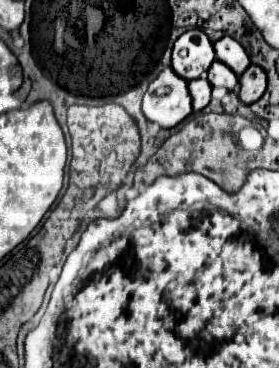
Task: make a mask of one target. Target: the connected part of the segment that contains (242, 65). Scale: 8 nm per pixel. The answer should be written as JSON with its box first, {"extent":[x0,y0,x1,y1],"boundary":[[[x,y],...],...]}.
{"extent":[214,35,250,75],"boundary":[[[224,35],[220,41],[216,41],[214,49],[216,49],[216,59],[222,61],[224,65],[228,65],[236,75],[246,71],[246,67],[250,65],[250,59],[248,59],[244,47],[230,35]]]}

